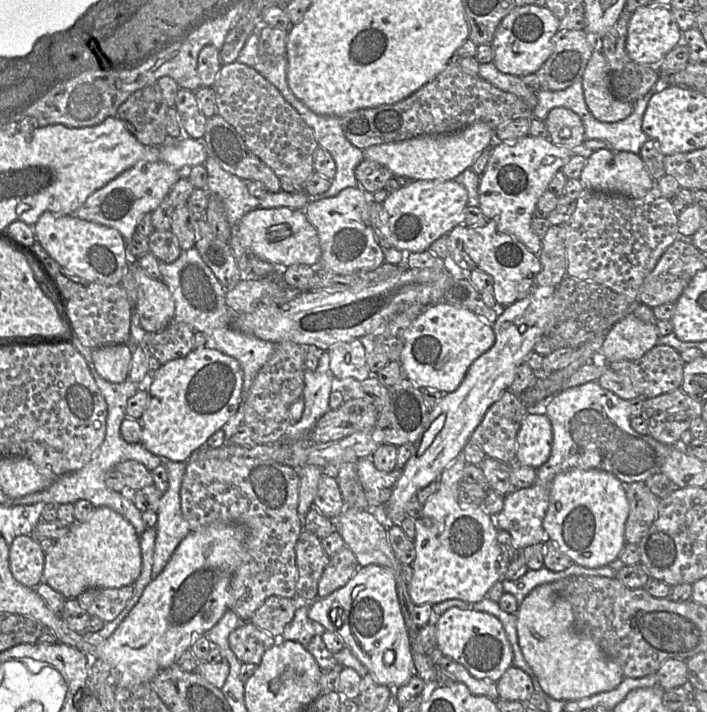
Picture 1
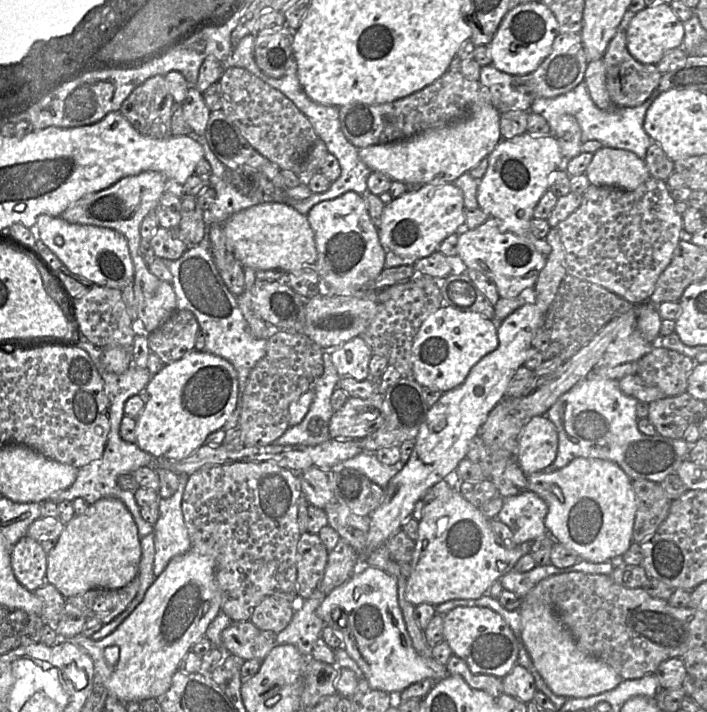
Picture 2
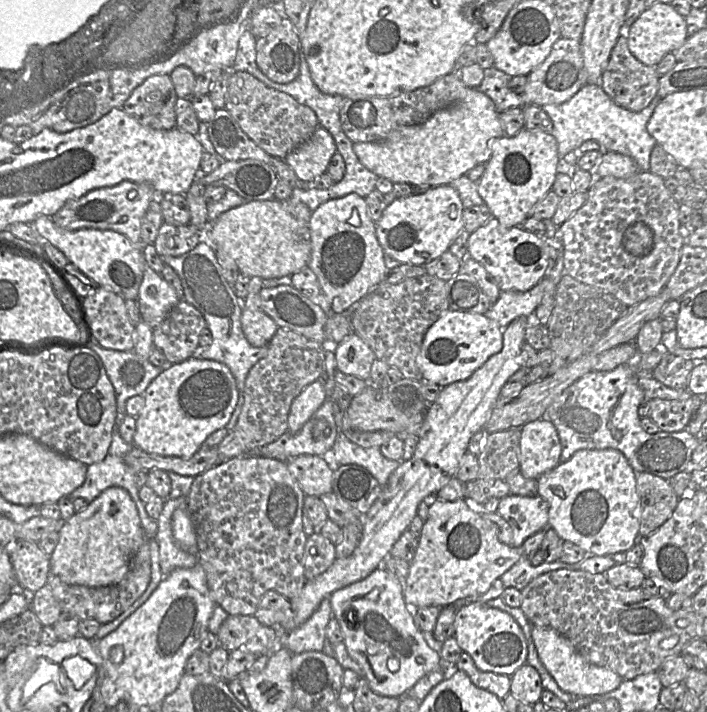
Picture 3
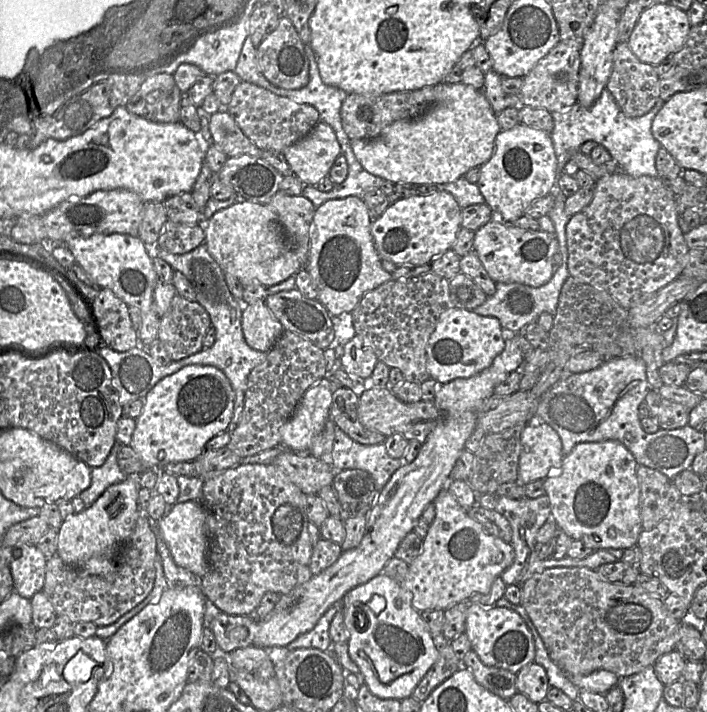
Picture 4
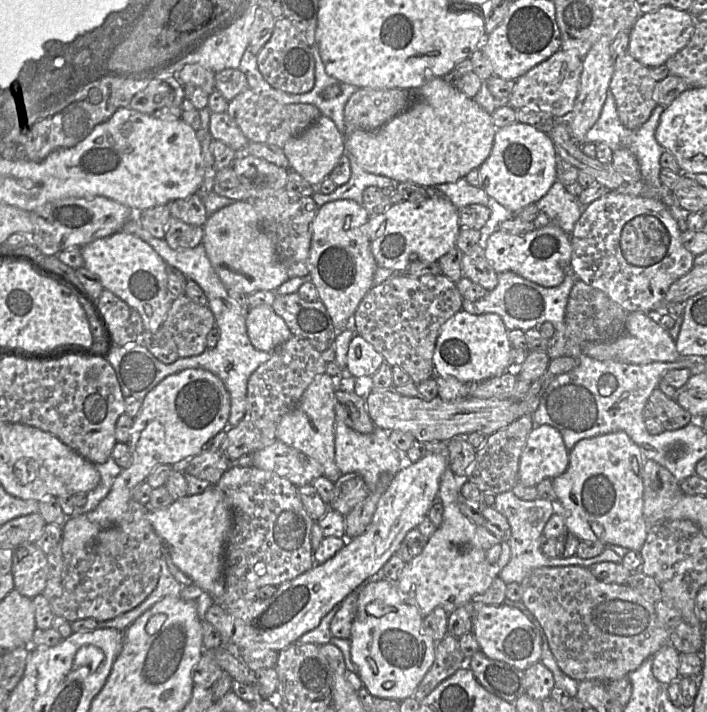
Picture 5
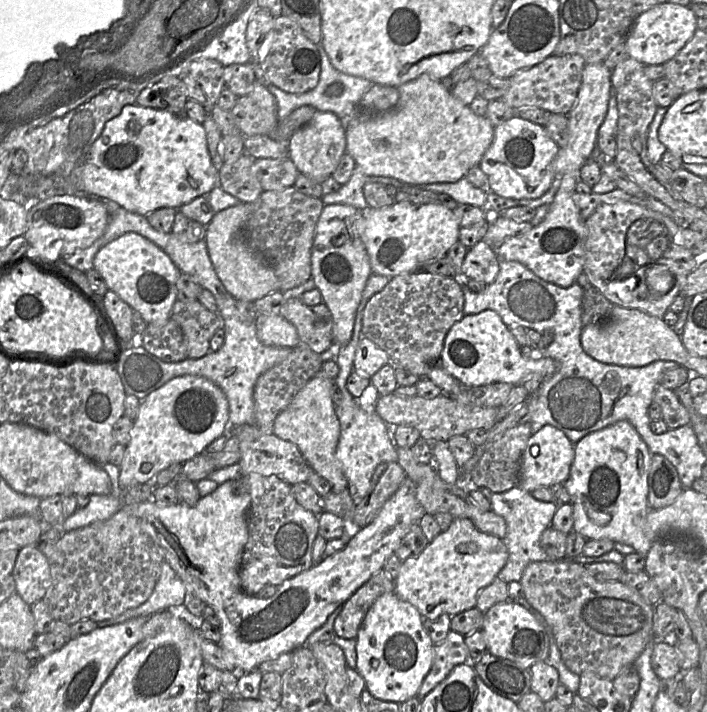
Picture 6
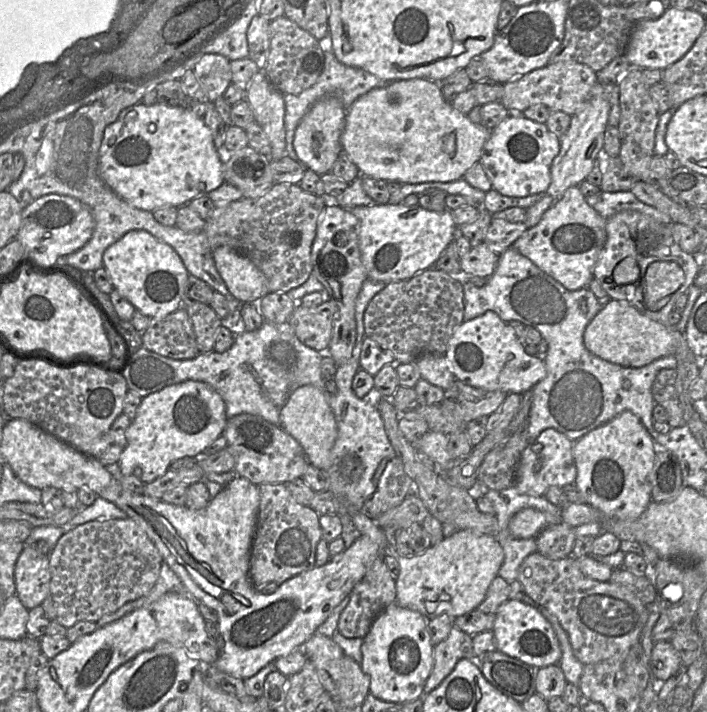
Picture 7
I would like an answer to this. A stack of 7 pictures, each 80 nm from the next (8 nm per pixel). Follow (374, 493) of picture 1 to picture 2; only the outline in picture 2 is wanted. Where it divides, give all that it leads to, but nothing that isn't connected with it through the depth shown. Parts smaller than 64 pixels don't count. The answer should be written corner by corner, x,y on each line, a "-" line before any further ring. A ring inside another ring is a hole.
365,452
347,459
341,464
345,468
354,468
365,474
371,481
382,488
386,488
390,480
403,468
405,463
398,462
394,465
381,463
373,452

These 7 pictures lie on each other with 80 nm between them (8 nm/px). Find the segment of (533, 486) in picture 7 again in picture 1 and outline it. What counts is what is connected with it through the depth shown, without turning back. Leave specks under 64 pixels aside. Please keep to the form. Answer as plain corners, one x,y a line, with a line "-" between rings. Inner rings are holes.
528,413
516,437
516,461
539,468
551,454
553,429
545,414

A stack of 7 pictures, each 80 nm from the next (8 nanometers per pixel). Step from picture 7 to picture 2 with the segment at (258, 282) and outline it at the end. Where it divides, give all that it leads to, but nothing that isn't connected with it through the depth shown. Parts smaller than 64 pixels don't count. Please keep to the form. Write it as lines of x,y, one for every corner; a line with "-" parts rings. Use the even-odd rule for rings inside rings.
264,202
233,214
224,222
229,250
243,267
290,272
314,265
317,260
314,232
307,216
284,202

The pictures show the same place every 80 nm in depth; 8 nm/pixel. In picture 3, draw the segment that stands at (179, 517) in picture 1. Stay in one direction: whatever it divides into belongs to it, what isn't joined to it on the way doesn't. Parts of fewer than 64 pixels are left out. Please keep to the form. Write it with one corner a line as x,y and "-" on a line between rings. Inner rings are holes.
180,496
176,499
165,499
162,512
156,520
157,533
155,540
159,547
159,563
164,577
175,569
192,568
198,563
197,555
192,555
182,550
173,537
173,512
179,507
185,507
185,505
185,496

